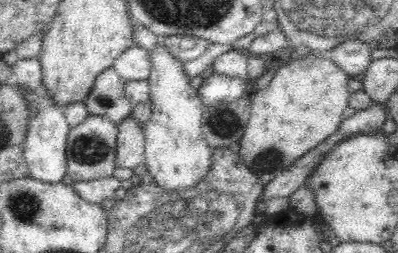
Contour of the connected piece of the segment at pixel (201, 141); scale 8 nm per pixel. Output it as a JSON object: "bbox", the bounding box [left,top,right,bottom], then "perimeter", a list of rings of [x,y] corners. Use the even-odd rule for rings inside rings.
{"bbox":[143,41,212,193],"perimeter":[[[158,41],[149,55],[152,68],[147,81],[150,84],[149,99],[152,109],[150,119],[143,125],[143,163],[163,193],[174,193],[198,185],[210,171],[212,147],[201,130],[205,106],[184,72],[184,63],[176,60],[167,47]]]}

